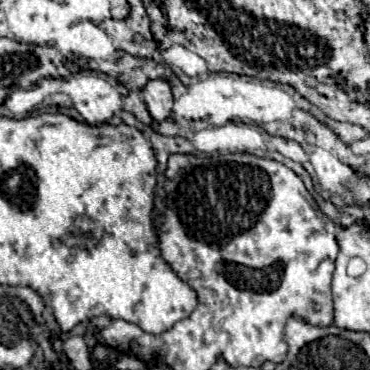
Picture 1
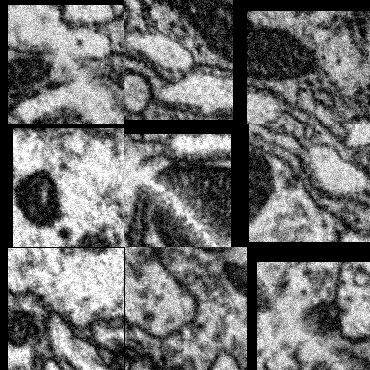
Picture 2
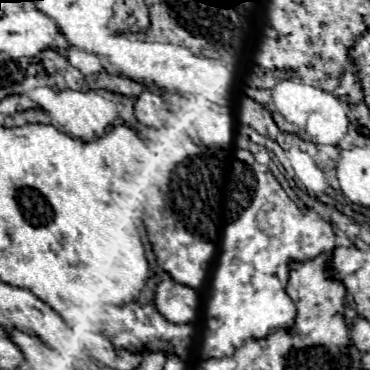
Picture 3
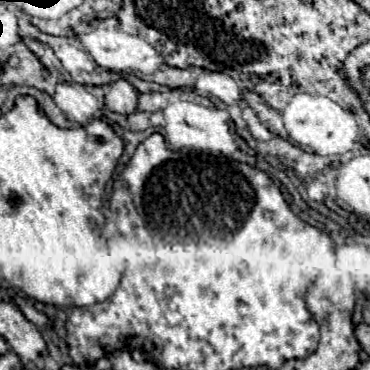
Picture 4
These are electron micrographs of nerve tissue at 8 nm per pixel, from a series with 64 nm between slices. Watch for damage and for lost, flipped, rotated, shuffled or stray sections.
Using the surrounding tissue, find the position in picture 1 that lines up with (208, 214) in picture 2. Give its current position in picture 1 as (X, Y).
(230, 206)

